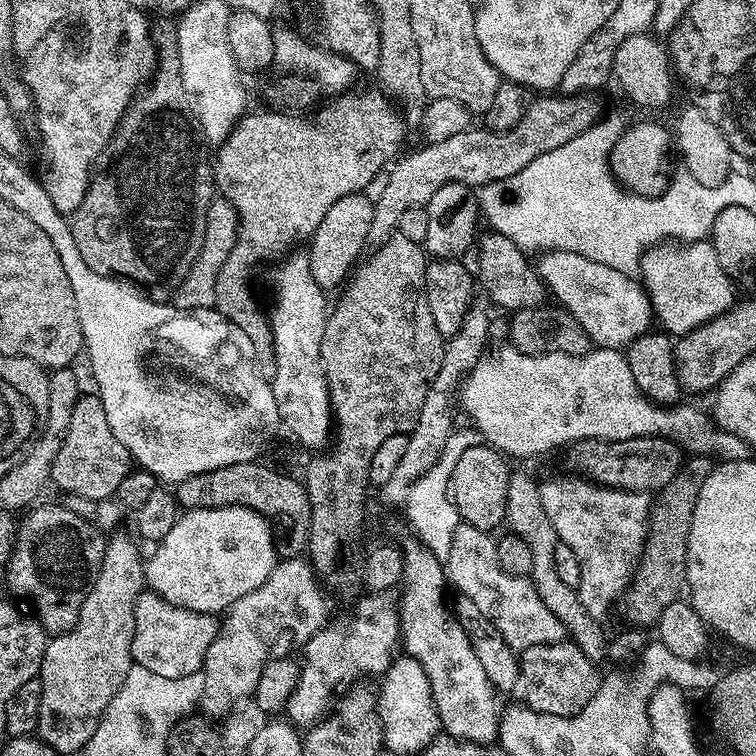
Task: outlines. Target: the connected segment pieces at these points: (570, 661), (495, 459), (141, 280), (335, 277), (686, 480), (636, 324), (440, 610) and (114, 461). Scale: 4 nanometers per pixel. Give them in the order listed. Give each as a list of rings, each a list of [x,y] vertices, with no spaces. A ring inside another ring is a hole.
[[[571,642],[530,646],[519,653],[520,682],[519,691],[524,691],[523,703],[530,710],[555,716],[577,716],[596,696],[600,688],[601,673],[596,673],[597,665],[582,650]]]
[[[487,442],[478,443],[463,451],[462,458],[455,463],[450,487],[451,500],[463,523],[487,533],[505,523],[506,486],[510,475],[507,463],[509,461],[504,453]]]
[[[160,20],[157,24],[155,21],[154,43],[158,49],[156,71],[152,73],[151,81],[133,96],[132,103],[125,110],[124,117],[114,130],[114,134],[108,140],[108,143],[100,149],[96,162],[92,165],[92,179],[88,181],[86,194],[79,206],[76,207],[75,212],[71,213],[70,223],[74,234],[74,242],[86,262],[86,266],[90,266],[90,270],[94,270],[94,274],[113,276],[115,280],[127,280],[129,284],[135,284],[137,288],[147,293],[151,299],[164,302],[175,293],[178,285],[186,278],[190,266],[202,250],[204,231],[206,230],[206,210],[208,209],[208,203],[214,199],[214,177],[209,153],[208,156],[204,153],[205,145],[202,143],[196,115],[190,106],[190,98],[186,98],[186,86],[182,86],[180,51],[176,45],[176,24],[168,20]]]
[[[355,192],[346,198],[338,198],[338,202],[330,206],[326,218],[318,222],[318,230],[314,230],[306,248],[310,274],[314,274],[314,282],[318,282],[320,288],[331,290],[345,283],[354,265],[361,259],[360,251],[368,244],[370,222],[374,222],[374,203],[361,193]]]
[[[693,455],[681,463],[678,474],[670,478],[667,486],[655,493],[648,526],[648,540],[644,543],[640,562],[636,566],[630,591],[627,593],[628,616],[633,620],[633,625],[655,626],[662,618],[662,610],[666,610],[670,602],[681,599],[688,579],[690,522],[694,518],[694,506],[698,502],[702,482],[706,482],[713,467],[713,457]]]
[[[548,250],[541,256],[544,257],[535,261],[534,267],[545,289],[551,295],[552,292],[556,295],[555,303],[559,307],[578,318],[582,330],[586,330],[593,345],[620,350],[653,327],[652,301],[647,291],[629,273],[602,266],[602,262],[582,258],[582,254],[573,252]]]
[[[410,538],[405,544],[402,544],[404,553],[404,578],[402,581],[402,589],[399,593],[400,597],[400,630],[402,633],[402,648],[407,655],[412,656],[418,662],[422,662],[422,666],[426,670],[426,678],[430,678],[430,690],[434,694],[434,706],[438,706],[438,718],[440,719],[441,729],[447,735],[452,736],[456,740],[465,740],[466,742],[474,742],[475,744],[490,744],[497,739],[500,730],[500,713],[501,709],[496,708],[496,699],[498,693],[493,688],[490,678],[486,678],[486,670],[482,668],[482,662],[478,662],[478,654],[474,654],[474,646],[470,642],[470,638],[466,634],[466,630],[462,630],[459,620],[456,618],[455,611],[444,601],[444,588],[446,589],[446,568],[442,560],[434,555],[430,549],[416,538]]]
[[[81,395],[74,406],[74,414],[70,414],[70,426],[66,438],[62,438],[62,450],[58,450],[58,458],[54,458],[51,483],[57,484],[68,496],[106,500],[115,497],[122,478],[133,471],[134,461],[126,446],[114,438],[114,430],[110,430],[110,422],[106,422],[106,410],[99,395],[91,395]]]

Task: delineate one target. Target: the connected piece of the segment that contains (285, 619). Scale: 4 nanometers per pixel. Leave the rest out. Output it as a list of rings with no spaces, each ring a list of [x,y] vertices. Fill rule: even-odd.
[[[284,558],[276,563],[270,578],[258,586],[258,590],[250,590],[238,602],[234,602],[222,620],[222,627],[217,631],[214,642],[210,642],[210,650],[206,650],[204,659],[202,694],[198,705],[199,711],[209,718],[223,718],[228,715],[241,700],[247,700],[255,693],[258,678],[269,659],[268,636],[276,636],[283,628],[312,628],[319,630],[333,619],[332,604],[324,600],[324,592],[320,589],[321,577],[311,563],[304,558]]]

